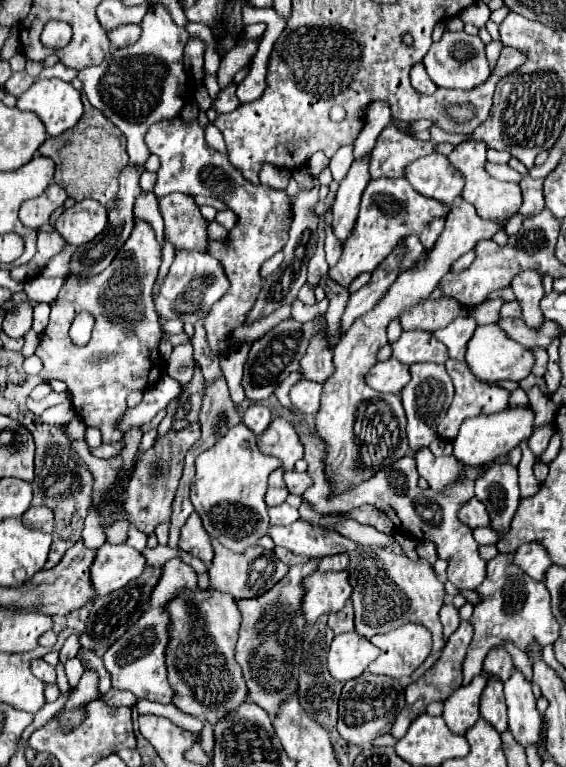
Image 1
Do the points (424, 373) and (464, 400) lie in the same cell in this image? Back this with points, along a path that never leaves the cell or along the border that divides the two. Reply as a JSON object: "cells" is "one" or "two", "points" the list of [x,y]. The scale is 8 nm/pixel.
{"cells":"two","points":[[439,438],[436,429],[442,417],[446,416],[447,410],[454,398],[454,386],[451,377],[447,374],[445,365]]}

